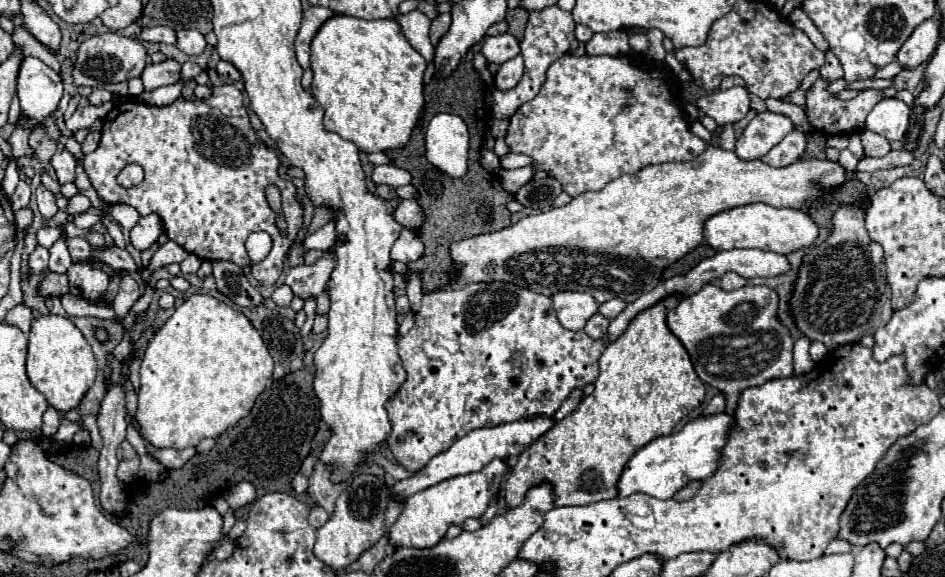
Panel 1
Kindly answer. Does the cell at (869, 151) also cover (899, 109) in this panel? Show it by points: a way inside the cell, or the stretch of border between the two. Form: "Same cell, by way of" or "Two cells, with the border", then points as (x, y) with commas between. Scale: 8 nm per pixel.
Two cells, with the border (865, 128), (868, 129), (868, 131), (873, 131), (878, 135), (882, 135), (882, 137), (885, 137), (890, 142)

